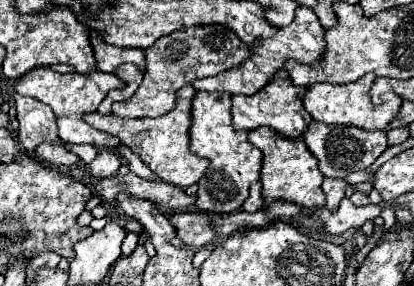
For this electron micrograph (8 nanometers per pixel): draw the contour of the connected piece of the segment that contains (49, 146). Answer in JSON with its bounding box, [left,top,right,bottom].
[35,141,79,167]

